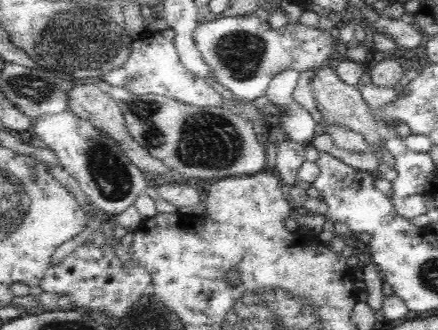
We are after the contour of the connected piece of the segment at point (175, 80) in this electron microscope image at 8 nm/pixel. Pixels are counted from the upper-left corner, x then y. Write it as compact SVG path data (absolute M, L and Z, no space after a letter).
M152 30L141 34L137 41L130 44L129 58L121 68L106 70L101 77L109 84L125 88L137 96L155 94L197 106L220 106L223 100L221 95L213 92L207 84L203 84L203 78L183 65L173 40L162 32L155 33Z

